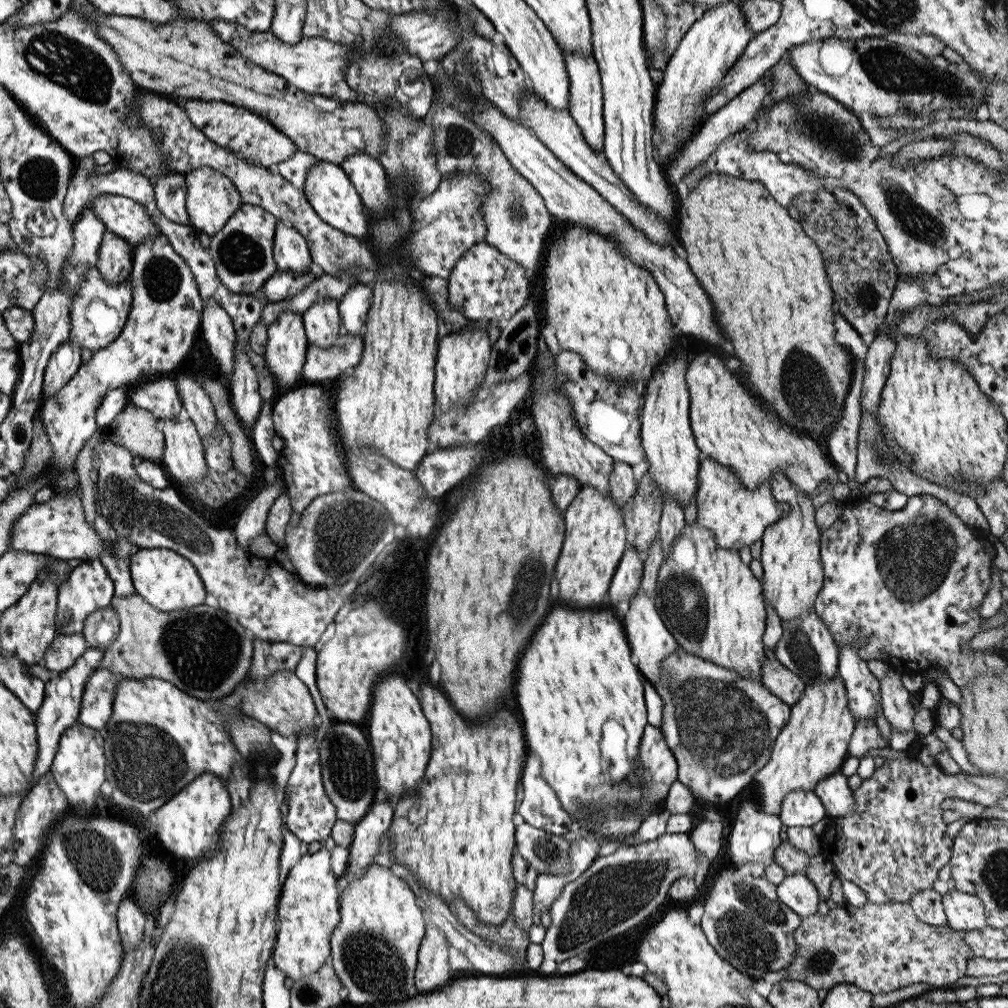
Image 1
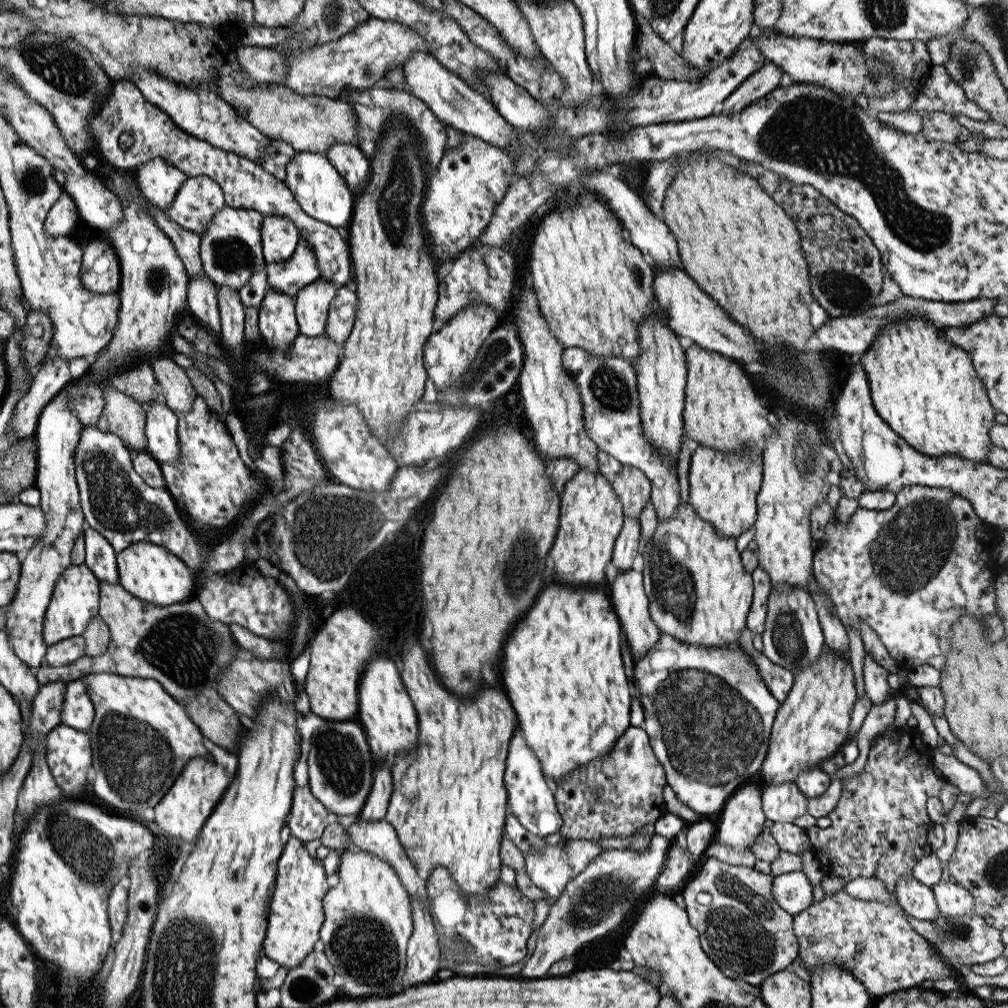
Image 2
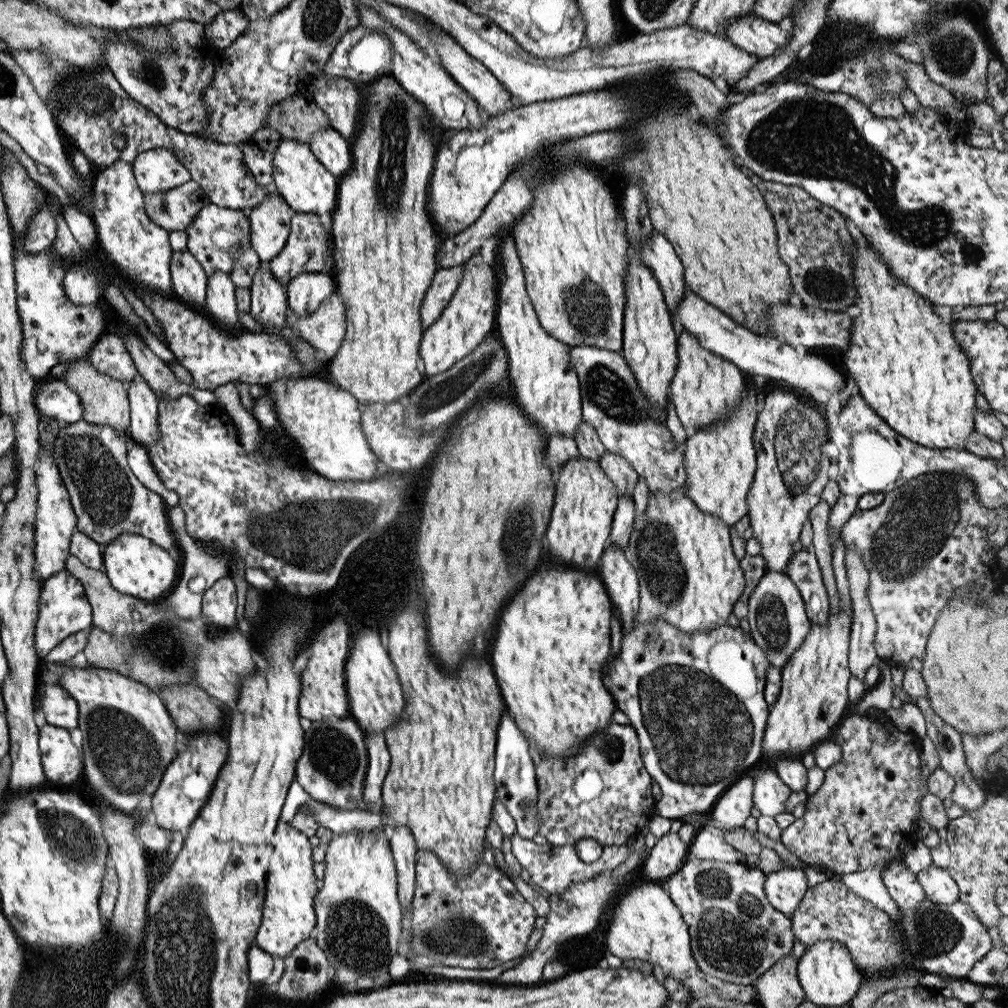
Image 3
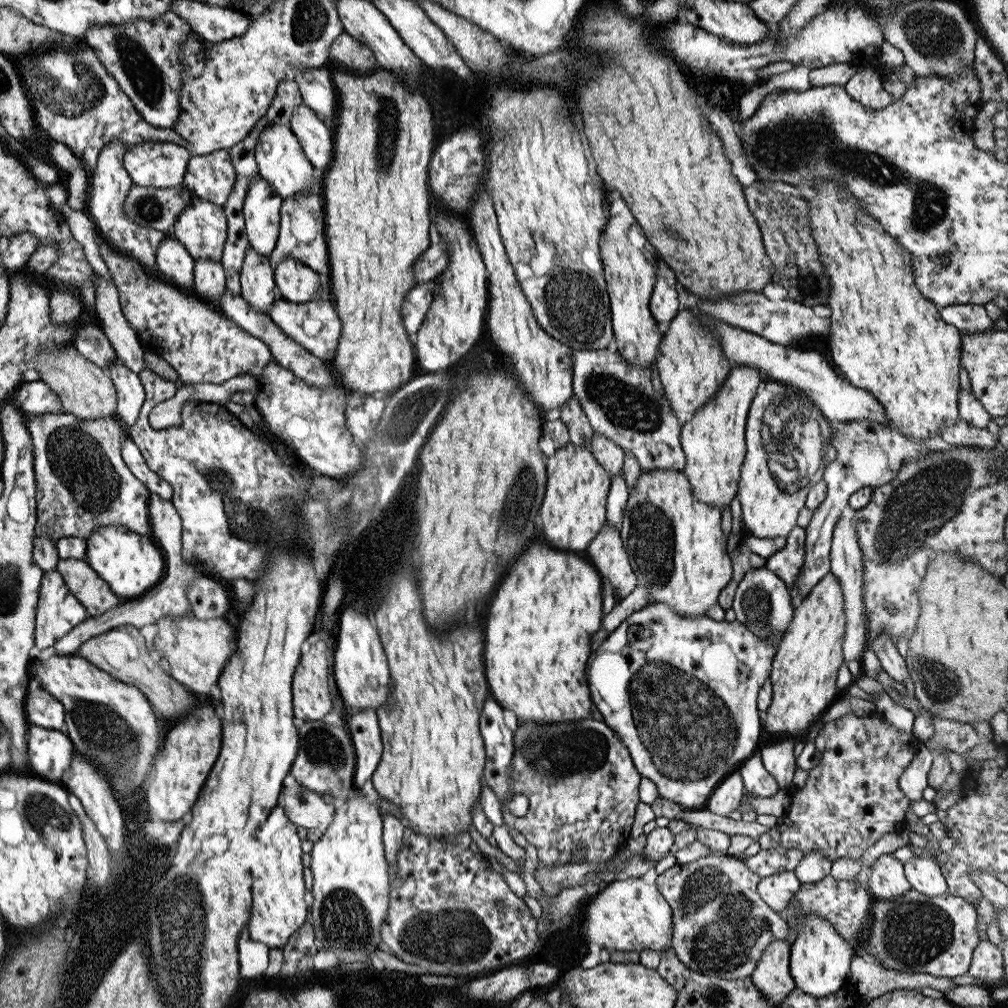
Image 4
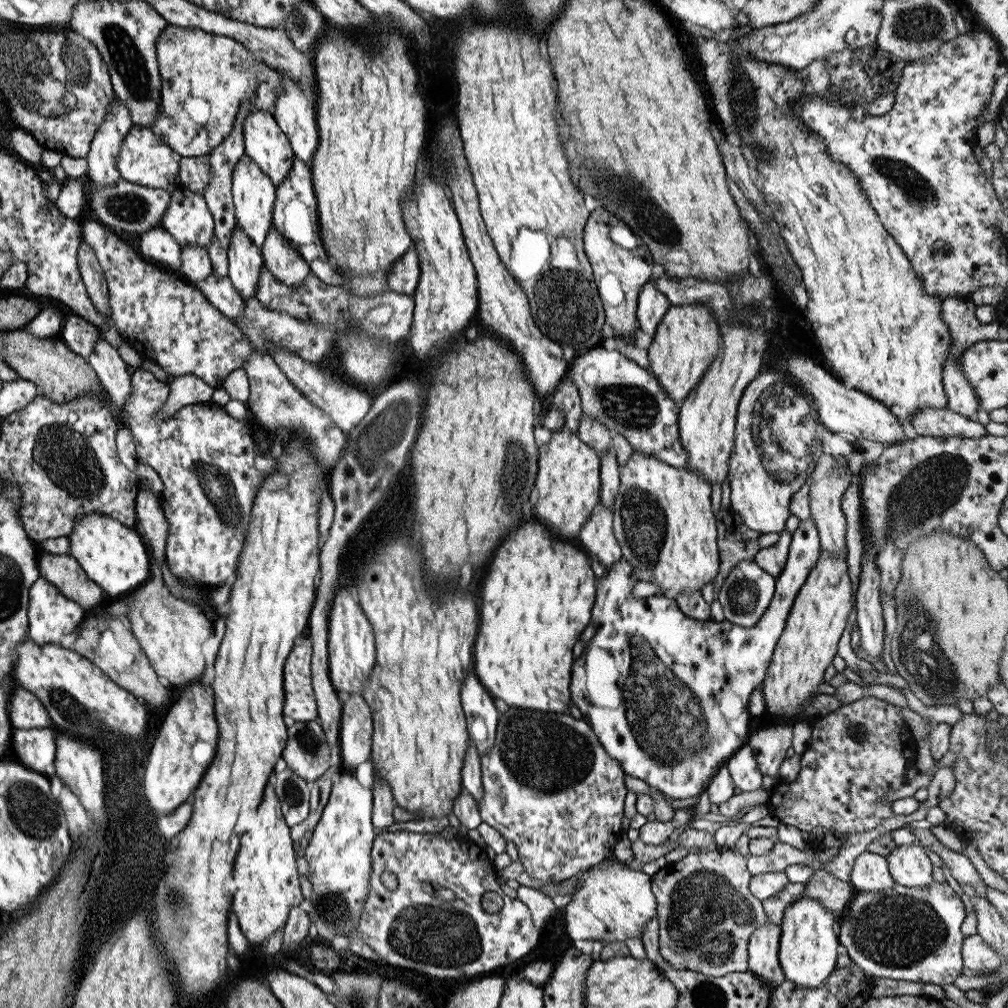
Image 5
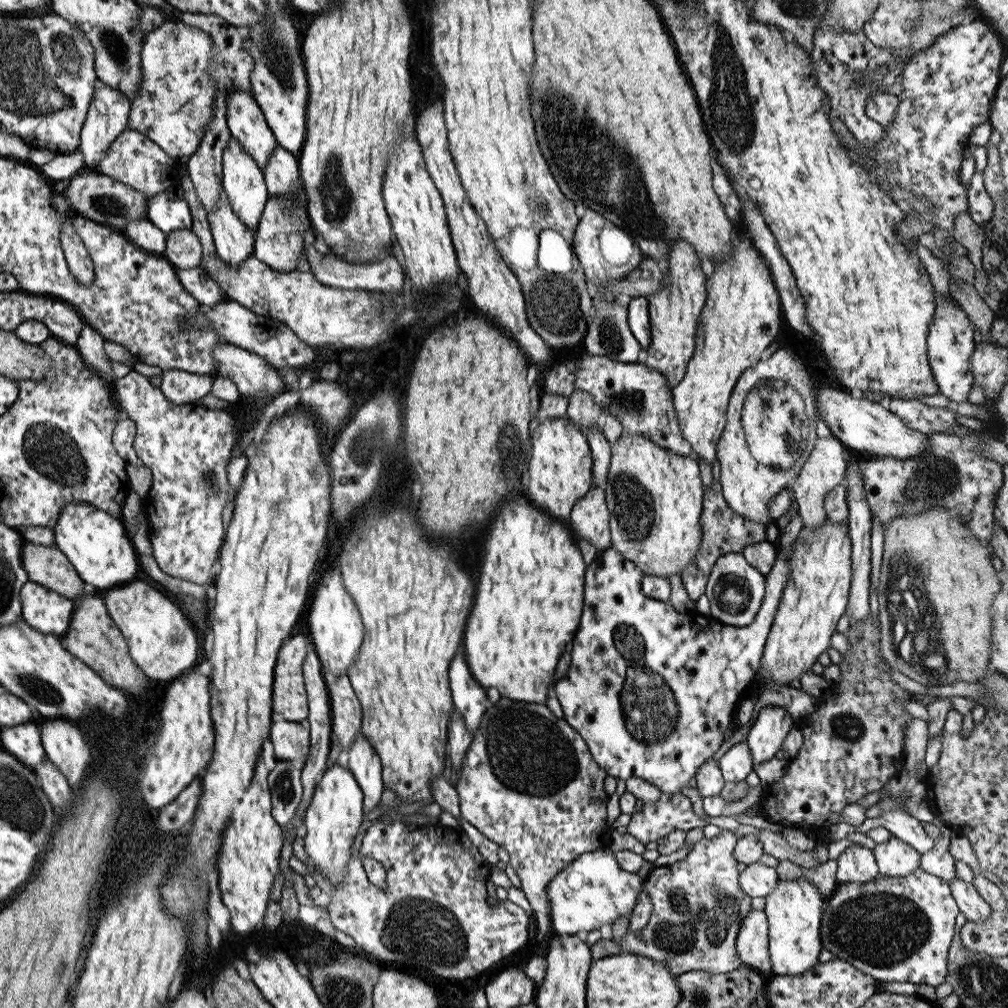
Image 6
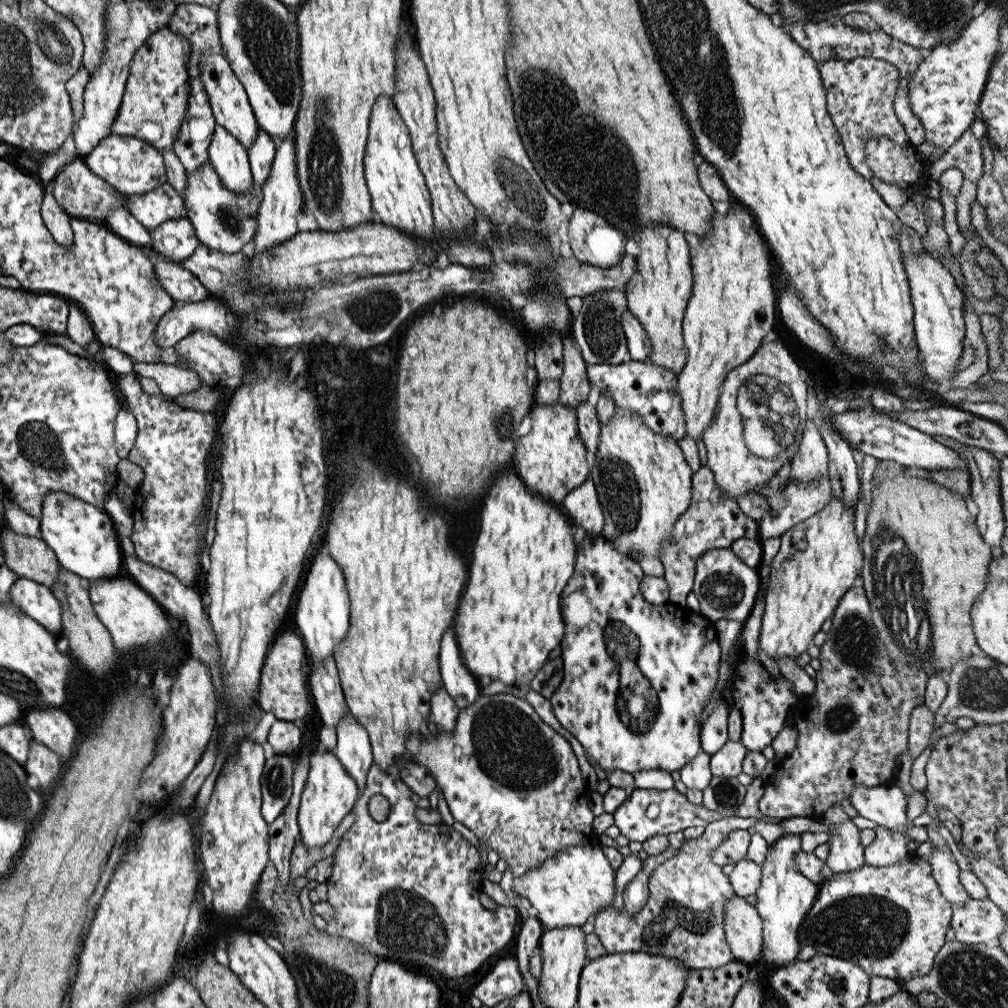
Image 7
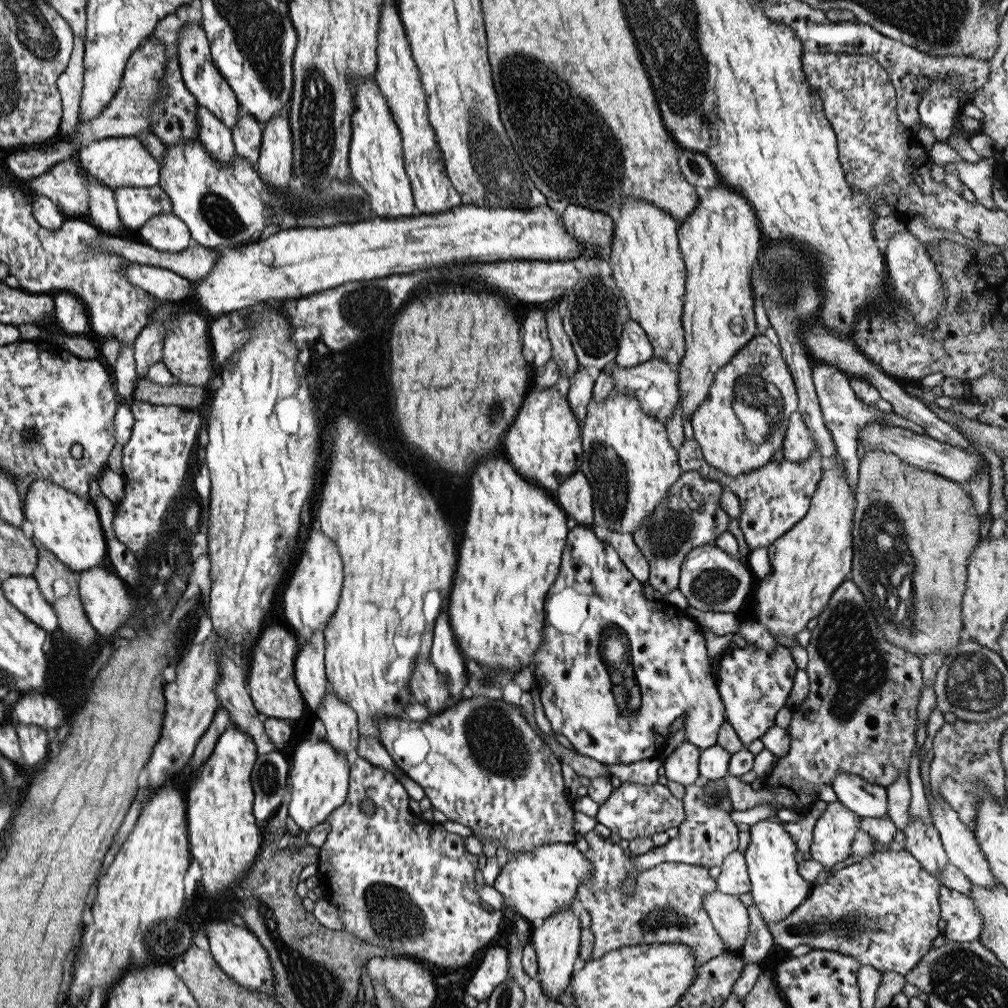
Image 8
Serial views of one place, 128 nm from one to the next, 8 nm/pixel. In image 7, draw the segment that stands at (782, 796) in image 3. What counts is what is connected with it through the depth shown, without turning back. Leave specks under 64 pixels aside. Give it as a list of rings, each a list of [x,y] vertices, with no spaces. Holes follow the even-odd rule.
[[[726,742],[719,752],[711,756],[710,769],[713,776],[737,777],[742,774],[742,762],[749,751],[742,742]]]

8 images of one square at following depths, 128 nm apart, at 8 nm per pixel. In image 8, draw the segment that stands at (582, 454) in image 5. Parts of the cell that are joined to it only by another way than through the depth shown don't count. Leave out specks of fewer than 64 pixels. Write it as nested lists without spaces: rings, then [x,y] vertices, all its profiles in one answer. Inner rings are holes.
[[[532,383],[510,430],[502,438],[504,456],[509,463],[534,485],[548,493],[558,490],[564,480],[580,471],[582,462],[581,426],[561,392],[552,388],[536,388]]]

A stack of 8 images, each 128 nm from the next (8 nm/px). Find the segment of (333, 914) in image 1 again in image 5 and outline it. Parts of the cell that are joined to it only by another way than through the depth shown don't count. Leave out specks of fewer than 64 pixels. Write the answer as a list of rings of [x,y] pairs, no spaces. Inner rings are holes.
[[[269,779],[253,824],[242,834],[241,848],[234,862],[234,898],[232,912],[237,916],[240,930],[250,941],[259,942],[286,926],[290,910],[305,899],[301,891],[300,874],[296,867],[297,854],[284,820],[280,801]]]

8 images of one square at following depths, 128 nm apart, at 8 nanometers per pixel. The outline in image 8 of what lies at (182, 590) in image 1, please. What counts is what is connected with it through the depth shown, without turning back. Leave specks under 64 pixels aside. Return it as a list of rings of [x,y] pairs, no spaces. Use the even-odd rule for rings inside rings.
[[[34,480],[26,492],[24,515],[34,527],[33,538],[38,540],[74,572],[84,572],[90,568],[98,568],[108,558],[108,543],[100,523],[100,516],[91,502],[73,492],[52,484],[48,480]]]

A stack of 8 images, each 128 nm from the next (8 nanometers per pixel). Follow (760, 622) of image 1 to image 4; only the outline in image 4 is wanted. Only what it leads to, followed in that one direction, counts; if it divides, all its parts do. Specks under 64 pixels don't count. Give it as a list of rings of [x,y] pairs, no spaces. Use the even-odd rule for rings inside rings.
[[[640,470],[638,484],[629,488],[628,504],[619,534],[630,557],[630,565],[636,573],[639,590],[650,595],[649,604],[662,602],[668,604],[679,616],[692,618],[704,618],[708,608],[712,608],[714,604],[718,605],[722,588],[726,588],[732,580],[732,559],[728,555],[728,543],[720,525],[721,513],[716,506],[704,504],[694,498],[683,471]]]

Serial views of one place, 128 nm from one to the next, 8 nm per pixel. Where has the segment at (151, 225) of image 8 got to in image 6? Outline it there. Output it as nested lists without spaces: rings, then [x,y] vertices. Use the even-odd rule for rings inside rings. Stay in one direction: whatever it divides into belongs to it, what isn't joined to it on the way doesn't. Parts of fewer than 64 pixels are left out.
[[[178,230],[167,234],[164,258],[181,270],[193,270],[201,266],[202,246],[197,236],[190,230]]]

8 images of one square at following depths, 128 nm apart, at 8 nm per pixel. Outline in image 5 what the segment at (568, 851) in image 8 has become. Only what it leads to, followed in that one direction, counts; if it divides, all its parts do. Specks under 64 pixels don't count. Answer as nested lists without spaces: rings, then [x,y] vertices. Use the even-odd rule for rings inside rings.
[[[608,858],[602,863],[582,870],[580,880],[571,901],[564,906],[567,934],[576,943],[585,940],[624,942],[626,938],[642,938],[648,920],[657,918],[658,901],[652,893],[651,876]]]

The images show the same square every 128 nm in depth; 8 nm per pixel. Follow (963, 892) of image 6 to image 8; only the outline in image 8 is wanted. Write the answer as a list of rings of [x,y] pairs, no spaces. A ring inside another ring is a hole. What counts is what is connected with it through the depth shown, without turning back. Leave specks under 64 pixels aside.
[[[909,818],[909,824],[901,831],[905,834],[905,850],[935,877],[949,864],[938,829],[930,824]]]

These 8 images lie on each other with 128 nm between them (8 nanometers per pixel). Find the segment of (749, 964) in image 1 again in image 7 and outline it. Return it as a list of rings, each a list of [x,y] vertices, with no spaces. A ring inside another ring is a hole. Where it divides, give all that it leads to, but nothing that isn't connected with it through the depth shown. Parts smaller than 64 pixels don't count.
[[[732,814],[705,826],[702,836],[688,839],[677,856],[658,865],[649,876],[648,902],[634,916],[624,909],[616,911],[608,906],[596,914],[594,932],[600,937],[608,953],[646,952],[652,956],[676,958],[688,969],[716,969],[735,960],[726,943],[724,906],[736,898],[730,877],[722,873],[722,866],[713,862],[716,851],[730,832],[749,829],[759,821],[755,817]]]

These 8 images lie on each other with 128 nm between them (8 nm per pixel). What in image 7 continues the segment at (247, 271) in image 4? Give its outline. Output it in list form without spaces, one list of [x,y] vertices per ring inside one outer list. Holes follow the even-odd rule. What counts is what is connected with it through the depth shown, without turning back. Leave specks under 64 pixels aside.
[[[202,164],[196,172],[186,171],[187,187],[182,200],[187,216],[199,242],[209,250],[223,254],[237,254],[255,238],[260,206],[260,186],[254,182],[254,190],[238,194],[226,189],[212,164]]]

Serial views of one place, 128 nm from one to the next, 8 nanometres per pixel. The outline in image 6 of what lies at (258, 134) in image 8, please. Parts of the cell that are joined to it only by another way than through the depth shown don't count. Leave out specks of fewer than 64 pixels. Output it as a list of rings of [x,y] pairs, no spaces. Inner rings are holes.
[[[276,146],[268,164],[262,168],[269,196],[298,196],[300,194],[302,198],[305,198],[299,170],[297,156],[285,148]]]

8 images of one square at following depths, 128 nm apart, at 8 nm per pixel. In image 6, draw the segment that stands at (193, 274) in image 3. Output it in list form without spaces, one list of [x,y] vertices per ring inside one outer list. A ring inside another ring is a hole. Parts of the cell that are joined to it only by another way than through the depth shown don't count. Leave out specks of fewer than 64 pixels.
[[[132,220],[126,222],[127,228],[121,231],[128,234],[129,241],[144,253],[162,256],[166,253],[167,234],[157,228],[150,220]]]

